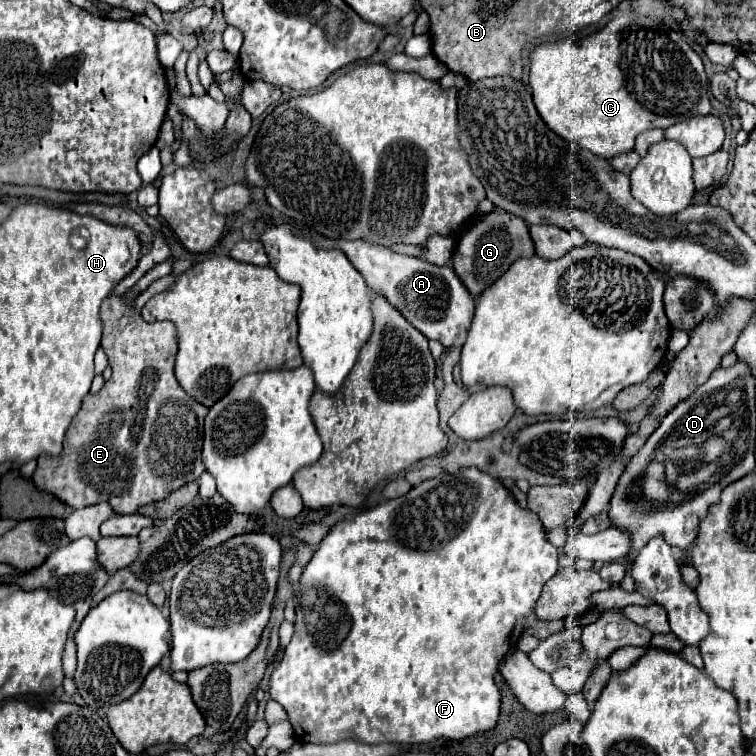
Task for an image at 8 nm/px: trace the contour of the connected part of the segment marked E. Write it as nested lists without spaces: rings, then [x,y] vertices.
[[[126,294],[108,296],[102,302],[100,316],[104,320],[102,348],[112,366],[112,378],[98,394],[88,394],[84,398],[82,408],[66,434],[62,454],[58,458],[40,456],[32,480],[38,490],[56,496],[70,508],[108,502],[116,514],[134,514],[140,506],[164,500],[170,492],[196,480],[204,472],[200,452],[208,408],[190,398],[174,376],[178,332],[172,322],[146,322],[136,310],[134,300],[126,300]]]

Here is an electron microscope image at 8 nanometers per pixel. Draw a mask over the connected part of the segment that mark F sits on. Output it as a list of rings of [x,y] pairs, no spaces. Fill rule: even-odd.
[[[464,468],[458,474],[442,474],[438,478],[420,482],[406,496],[388,500],[372,510],[358,514],[354,520],[338,522],[320,548],[308,562],[298,582],[296,594],[296,632],[284,650],[284,656],[270,676],[270,696],[288,714],[298,742],[331,744],[356,736],[367,744],[424,744],[436,738],[464,740],[474,734],[482,734],[496,726],[500,714],[500,690],[494,676],[502,660],[516,648],[518,636],[524,632],[526,618],[534,612],[536,600],[544,584],[558,572],[558,548],[546,540],[544,526],[530,510],[522,510],[514,496],[502,486],[500,480],[476,470]]]

